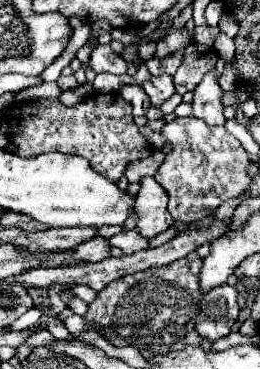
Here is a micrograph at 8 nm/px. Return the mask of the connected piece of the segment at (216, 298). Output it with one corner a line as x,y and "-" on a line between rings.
230,284
218,286
204,294
200,302
200,314
196,318
196,332
204,340
218,340
232,330
232,324
238,318
238,304
236,304
236,288

